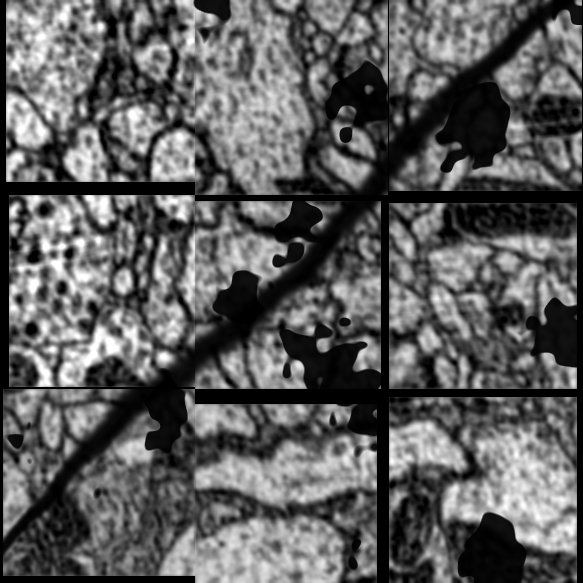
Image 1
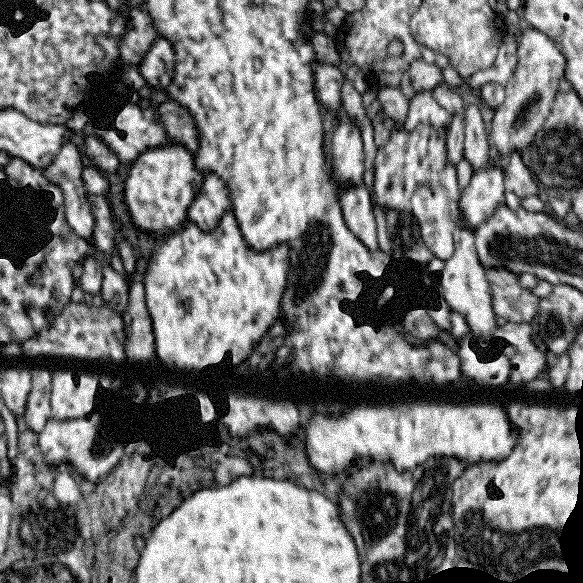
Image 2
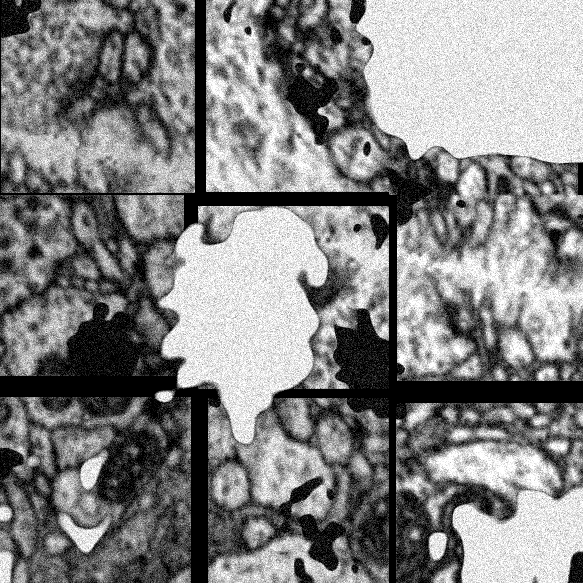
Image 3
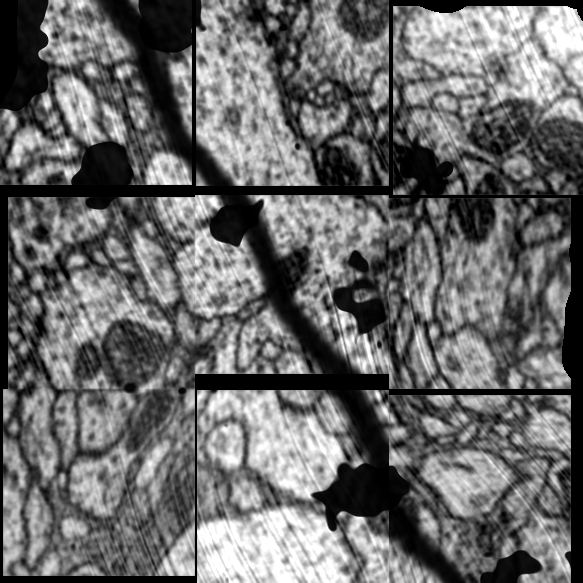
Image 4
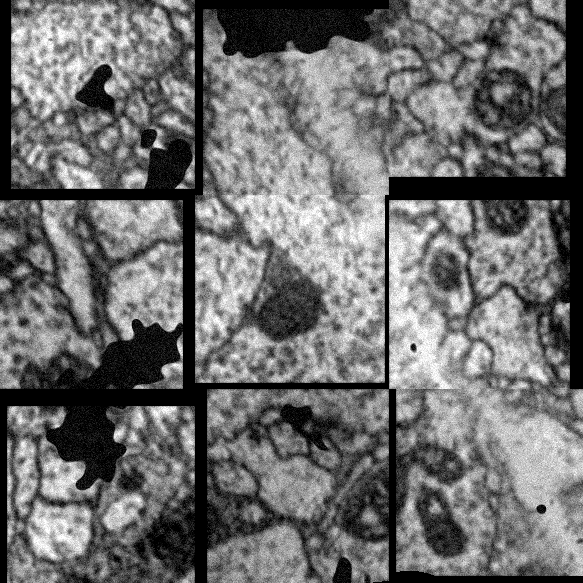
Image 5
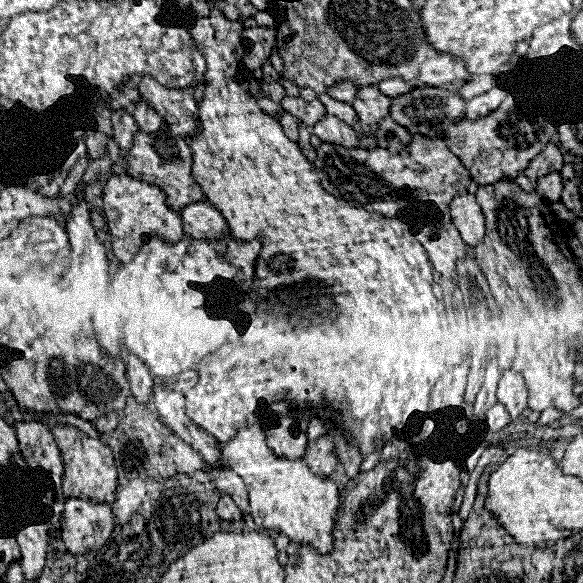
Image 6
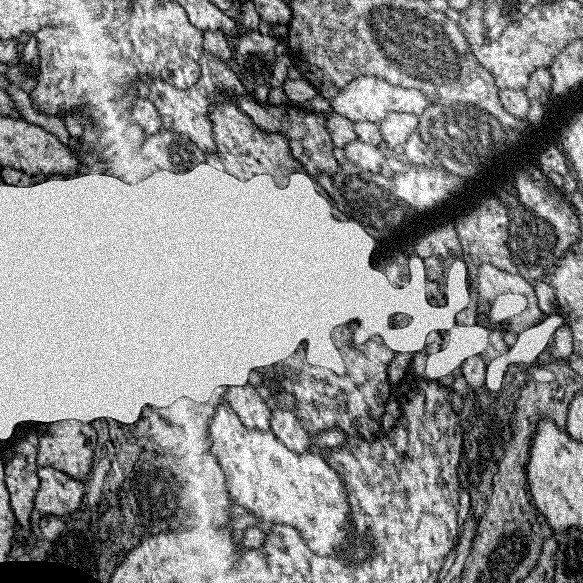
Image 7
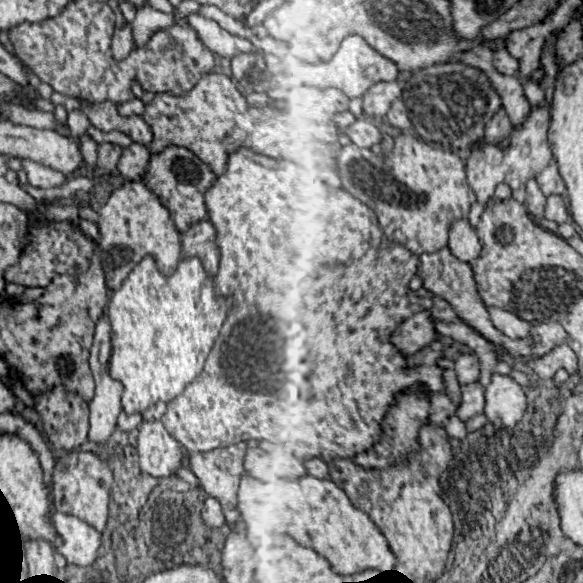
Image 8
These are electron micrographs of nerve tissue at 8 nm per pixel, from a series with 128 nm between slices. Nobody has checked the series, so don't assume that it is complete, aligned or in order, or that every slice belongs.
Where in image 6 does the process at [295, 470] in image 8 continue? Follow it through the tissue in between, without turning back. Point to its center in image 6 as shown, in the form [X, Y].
[319, 454]

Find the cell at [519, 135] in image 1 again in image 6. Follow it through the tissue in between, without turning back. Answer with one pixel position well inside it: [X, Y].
[550, 160]

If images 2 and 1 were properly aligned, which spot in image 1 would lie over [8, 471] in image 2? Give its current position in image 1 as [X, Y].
[30, 494]

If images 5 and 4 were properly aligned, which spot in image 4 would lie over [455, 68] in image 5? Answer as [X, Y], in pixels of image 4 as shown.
[458, 106]

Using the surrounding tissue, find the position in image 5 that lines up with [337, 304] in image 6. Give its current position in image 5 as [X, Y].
[320, 318]

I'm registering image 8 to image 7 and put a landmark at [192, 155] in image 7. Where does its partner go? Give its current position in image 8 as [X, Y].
[190, 163]

